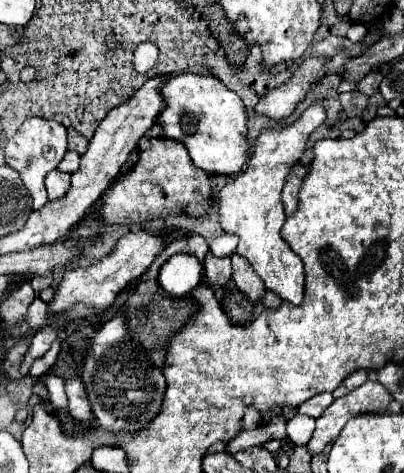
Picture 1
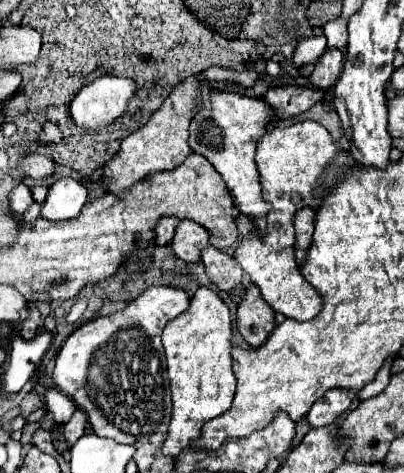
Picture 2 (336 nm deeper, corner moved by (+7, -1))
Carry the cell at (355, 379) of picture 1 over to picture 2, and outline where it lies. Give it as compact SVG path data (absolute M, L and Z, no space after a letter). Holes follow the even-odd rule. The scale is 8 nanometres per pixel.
M331 389L325 393L309 411L307 421L311 427L323 427L331 425L337 417L347 413L351 409L351 397L347 389Z

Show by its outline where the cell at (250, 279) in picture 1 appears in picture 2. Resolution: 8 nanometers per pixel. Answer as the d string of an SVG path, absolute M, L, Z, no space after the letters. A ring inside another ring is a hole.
M251 285L239 303L237 327L253 349L261 347L275 329L275 311L263 301L257 285Z

